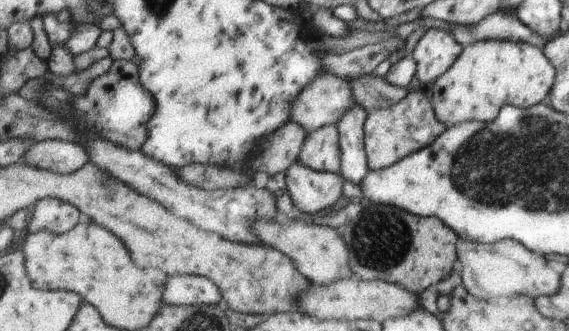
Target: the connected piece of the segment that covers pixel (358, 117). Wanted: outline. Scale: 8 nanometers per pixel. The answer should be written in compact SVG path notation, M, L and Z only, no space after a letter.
M356 102L354 109L347 110L342 120L335 124L341 146L341 169L338 175L357 186L370 173L370 166L366 163L365 132L362 131L366 114Z

